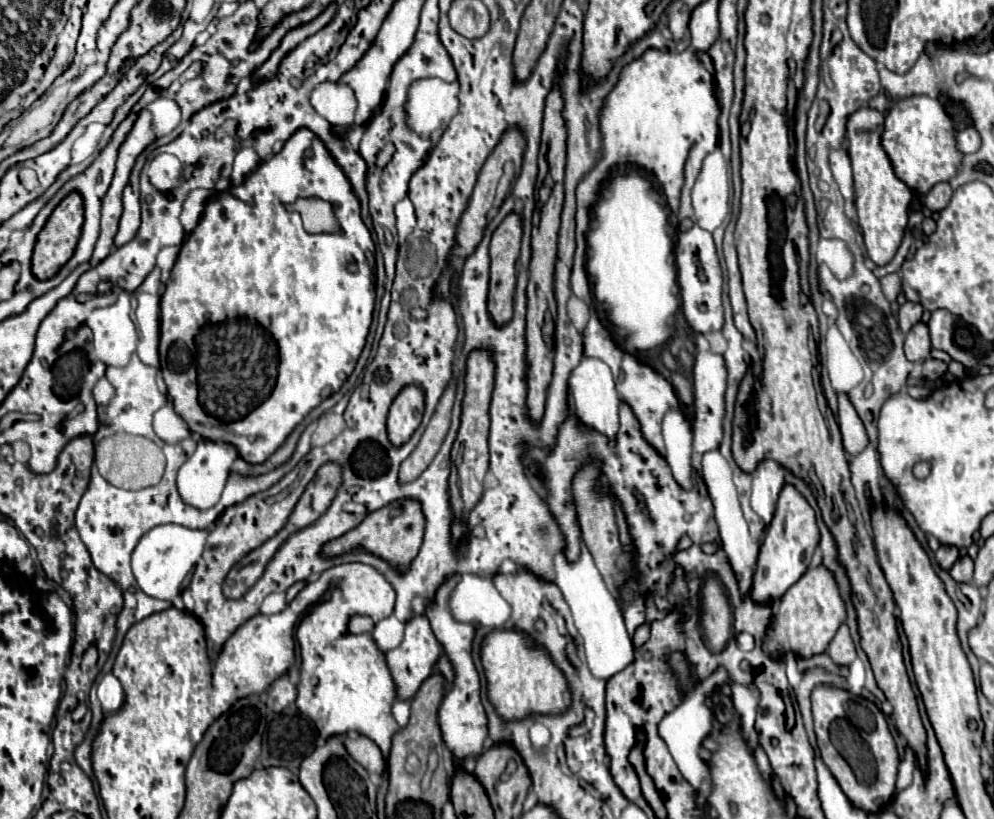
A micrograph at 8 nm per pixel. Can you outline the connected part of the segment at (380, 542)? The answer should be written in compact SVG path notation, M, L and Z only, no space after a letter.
M401 498L401 500L395 500L395 502L391 502L383 508L367 514L365 520L357 528L349 530L345 536L329 542L323 548L323 554L325 556L335 556L335 554L343 554L347 550L353 550L357 546L363 546L367 552L371 552L375 556L381 556L391 566L397 566L397 568L405 570L409 566L409 562L419 552L419 546L423 542L423 530L425 530L425 516L423 516L421 504L413 498Z

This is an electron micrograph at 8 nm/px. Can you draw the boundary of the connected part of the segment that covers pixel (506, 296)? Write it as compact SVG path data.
M509 214L501 226L493 232L491 238L491 280L489 280L489 298L487 298L487 310L491 314L491 320L495 326L503 326L513 316L513 294L515 294L515 262L519 258L519 244L521 244L521 218L519 214Z

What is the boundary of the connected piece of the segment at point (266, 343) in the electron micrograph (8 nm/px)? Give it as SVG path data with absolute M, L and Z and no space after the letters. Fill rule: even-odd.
M301 128L295 132L285 144L283 150L275 156L271 156L267 162L263 162L255 172L247 176L247 182L225 190L223 194L215 194L211 202L207 204L201 222L197 228L189 234L187 242L181 246L179 258L171 270L171 276L165 284L165 290L161 294L161 338L159 338L159 356L161 356L161 374L167 384L167 394L171 398L171 404L175 412L185 420L187 428L191 434L199 434L203 440L211 442L225 442L233 444L239 458L243 458L249 464L261 464L265 462L283 442L287 436L293 432L293 428L313 410L317 408L323 400L339 392L339 388L345 384L349 374L353 372L357 358L365 346L365 338L373 320L373 306L375 306L375 274L373 274L373 258L369 262L369 252L375 254L375 246L371 240L371 232L361 220L359 212L359 200L355 200L355 194L351 192L351 184L347 184L347 176L339 172L339 166L331 156L327 156L327 148L323 148L323 142L307 128ZM305 194L321 194L321 200L331 202L333 206L339 206L339 232L329 232L329 234L307 234L301 224L299 212L293 208L297 198L309 198ZM357 260L357 272L349 272L347 264ZM227 322L227 342L225 342L225 378L215 370L209 370L209 382L199 382L199 364L197 364L197 346L195 338L199 334L199 328L203 324L225 324Z

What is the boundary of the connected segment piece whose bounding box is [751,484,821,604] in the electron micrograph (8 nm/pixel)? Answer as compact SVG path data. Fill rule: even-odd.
M785 484L779 494L777 510L769 526L767 538L761 546L761 554L759 554L759 562L757 562L757 570L755 570L753 586L751 586L753 600L759 604L767 604L771 602L771 598L783 596L787 588L793 586L805 574L807 566L811 564L811 556L819 544L819 538L821 536L819 536L819 528L815 520L815 510L795 490L795 486Z

